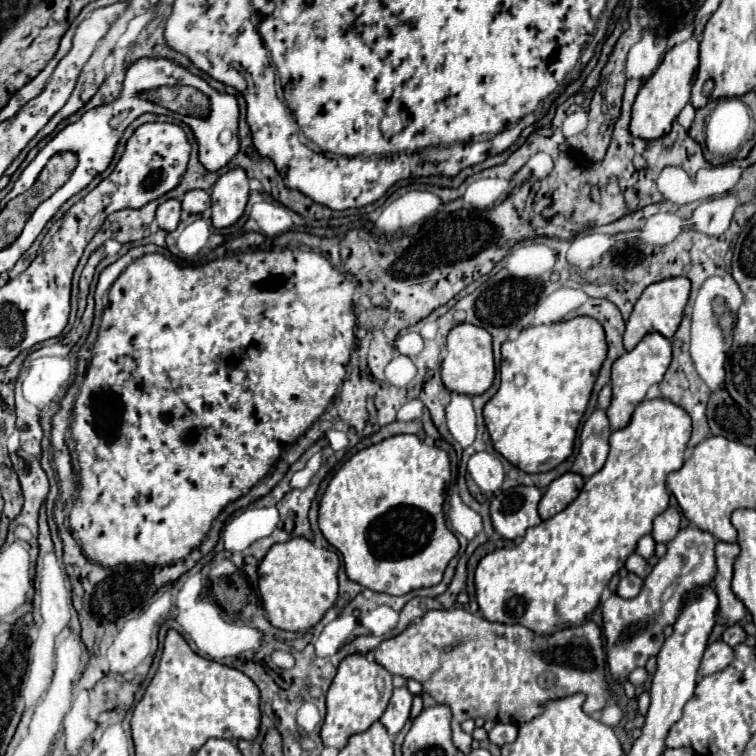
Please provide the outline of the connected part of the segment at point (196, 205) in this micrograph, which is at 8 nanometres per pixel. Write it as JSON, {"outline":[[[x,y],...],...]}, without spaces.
{"outline":[[[190,190],[182,198],[182,210],[188,214],[204,214],[210,208],[210,194],[204,190]]]}

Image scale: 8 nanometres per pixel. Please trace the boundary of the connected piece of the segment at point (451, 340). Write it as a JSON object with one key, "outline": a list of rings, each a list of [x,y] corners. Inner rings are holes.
{"outline":[[[458,324],[450,330],[446,340],[446,358],[442,362],[442,382],[446,390],[460,392],[466,396],[478,396],[486,392],[494,382],[494,356],[492,356],[492,336],[478,326]]]}

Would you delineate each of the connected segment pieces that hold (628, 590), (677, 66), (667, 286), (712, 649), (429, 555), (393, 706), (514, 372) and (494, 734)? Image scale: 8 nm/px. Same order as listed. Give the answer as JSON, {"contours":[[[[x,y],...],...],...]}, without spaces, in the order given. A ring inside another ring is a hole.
{"contours":[[[[628,574],[628,576],[624,576],[624,578],[620,580],[616,594],[622,596],[622,598],[634,598],[634,596],[642,590],[642,586],[644,586],[644,580],[642,580],[640,576]]],[[[692,36],[686,42],[680,42],[674,48],[670,48],[658,70],[640,88],[632,108],[632,122],[630,122],[632,136],[644,140],[656,140],[670,132],[672,122],[690,100],[690,88],[696,70],[698,70],[698,40]]],[[[668,278],[656,284],[650,284],[644,294],[640,296],[640,300],[636,302],[628,322],[626,322],[626,332],[624,332],[624,348],[632,350],[646,334],[650,332],[660,332],[664,338],[672,338],[682,314],[684,314],[684,306],[688,302],[688,294],[690,294],[690,280],[688,278]]],[[[722,640],[712,642],[712,644],[708,644],[708,648],[704,652],[704,658],[702,658],[702,664],[700,664],[700,676],[708,676],[708,674],[714,674],[714,672],[720,672],[732,660],[734,660],[734,650],[728,644],[724,644]]],[[[400,434],[356,452],[332,476],[318,511],[318,526],[324,538],[342,554],[350,580],[392,596],[440,584],[448,562],[458,554],[458,540],[448,530],[442,512],[446,482],[450,480],[448,454],[438,446],[424,444],[418,436]]],[[[406,686],[394,688],[390,704],[388,704],[386,712],[380,718],[380,722],[386,726],[390,736],[398,734],[404,728],[404,724],[410,716],[410,708],[412,708],[412,694],[408,692],[408,688]]],[[[576,316],[548,326],[530,326],[522,330],[516,340],[504,342],[501,346],[500,386],[494,398],[490,398],[484,406],[484,422],[492,436],[494,448],[508,462],[528,474],[548,472],[562,464],[574,450],[576,428],[588,408],[588,400],[606,352],[608,346],[604,340],[604,328],[600,328],[600,322],[590,316]]],[[[498,722],[490,730],[490,736],[488,738],[490,738],[490,742],[494,742],[498,746],[504,746],[504,744],[516,740],[516,736],[518,736],[518,728],[514,724],[502,724],[502,722]]]]}

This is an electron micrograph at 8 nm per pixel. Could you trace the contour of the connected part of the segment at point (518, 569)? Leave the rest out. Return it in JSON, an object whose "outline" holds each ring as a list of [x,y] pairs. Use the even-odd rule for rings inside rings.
{"outline":[[[664,398],[640,402],[630,424],[612,432],[610,454],[604,468],[584,482],[578,498],[566,510],[534,528],[528,528],[522,544],[494,550],[480,560],[474,582],[476,600],[484,618],[490,622],[520,624],[536,634],[554,634],[562,628],[580,626],[598,606],[600,594],[610,578],[624,566],[622,550],[626,550],[628,558],[636,550],[638,540],[652,532],[654,516],[668,508],[670,494],[666,490],[666,476],[682,468],[690,432],[690,416],[678,404]]]}

